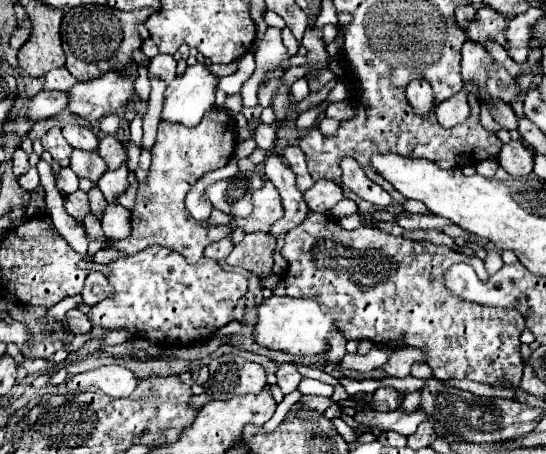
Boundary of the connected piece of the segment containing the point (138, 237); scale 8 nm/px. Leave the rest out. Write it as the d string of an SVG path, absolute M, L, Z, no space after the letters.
M214 107L204 115L196 127L184 127L162 121L158 137L152 147L152 165L146 173L146 181L138 181L138 195L132 209L132 233L124 239L104 239L104 247L112 247L126 255L134 255L152 243L160 243L178 251L188 263L196 263L202 257L204 247L224 237L230 237L232 227L204 227L184 207L184 197L192 185L208 171L224 167L236 149L236 123L226 109Z

